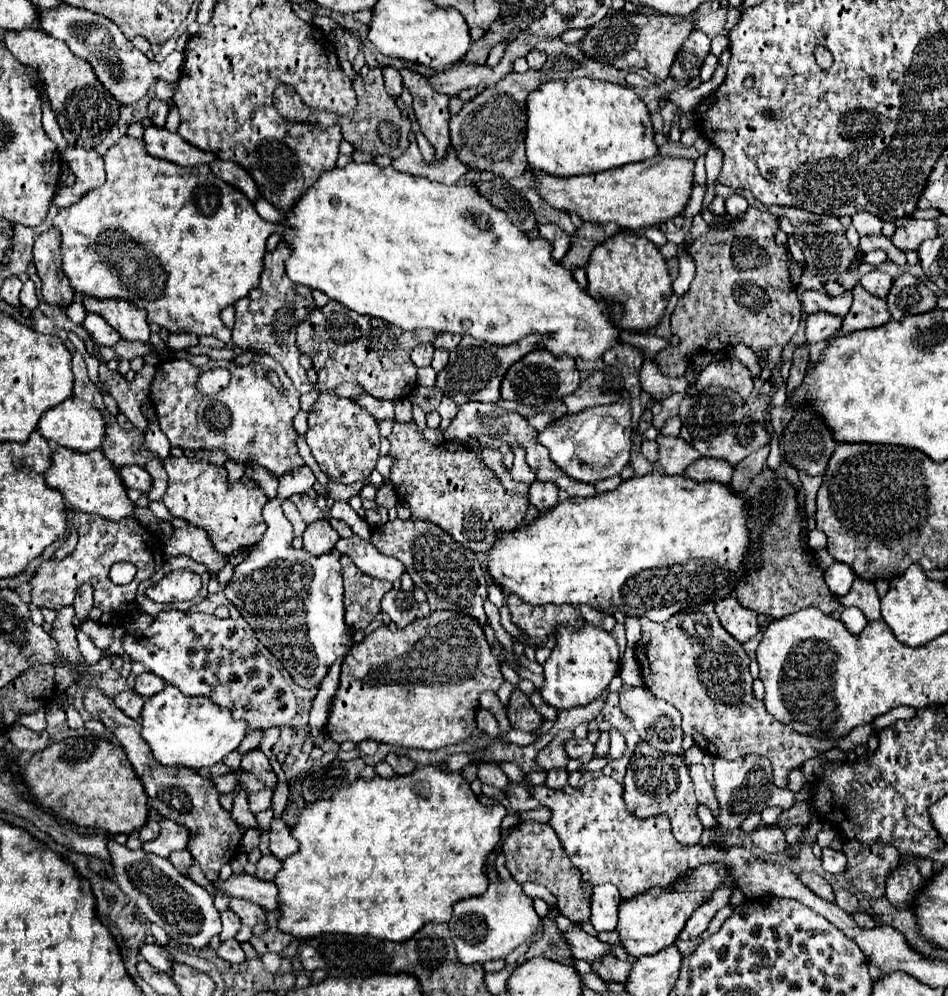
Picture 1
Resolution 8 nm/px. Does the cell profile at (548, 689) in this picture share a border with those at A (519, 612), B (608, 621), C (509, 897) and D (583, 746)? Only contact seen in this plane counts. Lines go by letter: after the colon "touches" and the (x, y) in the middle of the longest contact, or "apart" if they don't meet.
A: touches (566, 623)
B: touches (596, 625)
C: apart
D: apart

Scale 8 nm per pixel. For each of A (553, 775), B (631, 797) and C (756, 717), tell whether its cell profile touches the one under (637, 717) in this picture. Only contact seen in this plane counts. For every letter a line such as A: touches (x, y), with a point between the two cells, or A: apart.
A: apart
B: touches (660, 750)
C: touches (667, 703)

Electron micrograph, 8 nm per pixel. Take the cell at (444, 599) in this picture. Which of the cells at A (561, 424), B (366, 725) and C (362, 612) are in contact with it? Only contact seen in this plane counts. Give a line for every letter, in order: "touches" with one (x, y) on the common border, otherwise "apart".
A: apart
B: touches (461, 614)
C: apart

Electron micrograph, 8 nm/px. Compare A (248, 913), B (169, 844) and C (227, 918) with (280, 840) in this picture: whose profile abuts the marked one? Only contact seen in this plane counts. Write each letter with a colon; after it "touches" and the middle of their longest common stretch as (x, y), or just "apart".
A: apart
B: apart
C: apart

